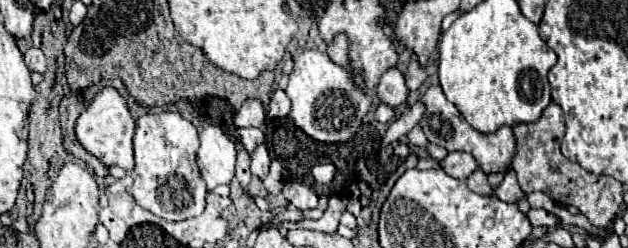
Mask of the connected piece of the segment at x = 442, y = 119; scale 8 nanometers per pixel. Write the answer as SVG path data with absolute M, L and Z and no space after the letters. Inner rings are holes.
M431 86L425 96L421 98L421 102L425 102L427 112L421 118L421 128L427 136L429 142L443 146L447 152L469 152L473 154L473 158L477 160L479 168L485 174L495 174L495 172L507 172L511 168L511 160L515 156L515 134L509 126L501 126L495 134L481 134L475 128L471 128L463 116L459 114L459 110L445 98L443 90L439 86Z

